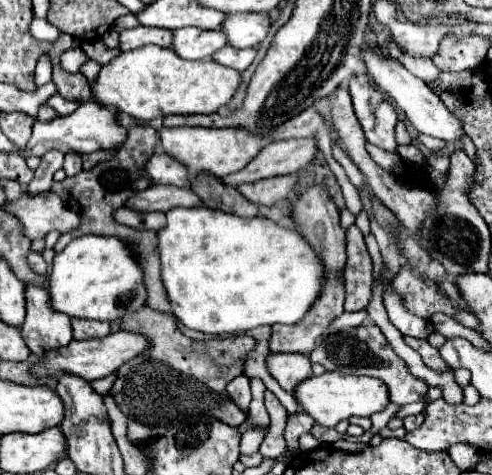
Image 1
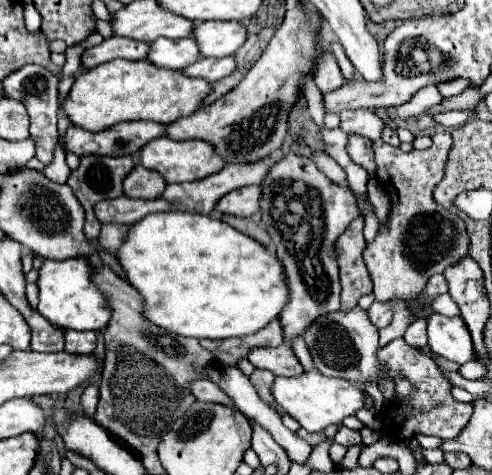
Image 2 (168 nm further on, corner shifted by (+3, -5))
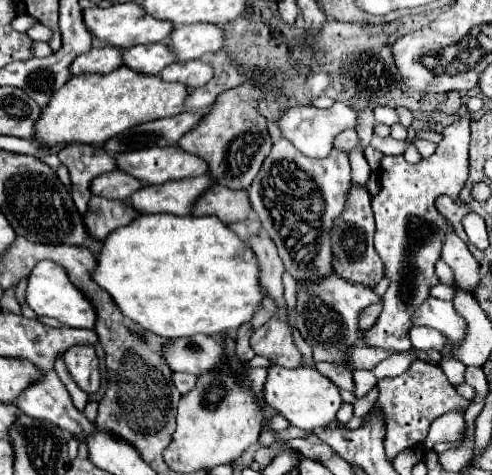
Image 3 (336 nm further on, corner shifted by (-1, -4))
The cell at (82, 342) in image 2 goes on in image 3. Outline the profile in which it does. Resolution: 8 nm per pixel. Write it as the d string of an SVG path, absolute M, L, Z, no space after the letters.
M73 345L65 351L65 363L75 383L85 393L99 391L99 359L93 345Z

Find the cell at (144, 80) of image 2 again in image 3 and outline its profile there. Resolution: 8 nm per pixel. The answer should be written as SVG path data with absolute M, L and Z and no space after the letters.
M125 65L113 73L73 75L41 113L37 121L37 141L47 147L69 143L101 145L129 127L183 113L187 95L189 87L183 83L167 83L161 75L141 75Z

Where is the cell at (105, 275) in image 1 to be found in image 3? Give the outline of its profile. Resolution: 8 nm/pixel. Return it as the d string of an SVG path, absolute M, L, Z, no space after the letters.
M41 261L33 267L27 283L27 303L37 315L53 317L61 321L67 327L79 327L79 329L95 329L97 311L91 305L91 301L69 281L67 271L53 263L53 261Z

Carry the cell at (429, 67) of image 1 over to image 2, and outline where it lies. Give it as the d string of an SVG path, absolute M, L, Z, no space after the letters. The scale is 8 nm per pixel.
M427 86L427 88L423 88L423 90L419 90L407 104L399 106L399 108L395 110L395 114L397 114L399 120L409 120L411 116L417 116L417 114L421 114L423 110L427 110L429 106L439 104L439 102L441 102L439 90L437 90L435 86Z

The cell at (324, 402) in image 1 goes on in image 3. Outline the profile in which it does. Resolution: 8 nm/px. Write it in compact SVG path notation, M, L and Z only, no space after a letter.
M271 365L267 381L265 381L265 399L291 425L305 429L305 431L313 431L317 427L327 427L335 419L339 407L343 405L339 387L331 379L321 375L315 367L285 369L279 365Z

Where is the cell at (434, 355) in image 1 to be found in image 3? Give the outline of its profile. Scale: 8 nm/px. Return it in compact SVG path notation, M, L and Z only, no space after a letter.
M413 361L405 373L397 377L385 377L379 381L379 385L381 393L375 407L381 411L385 423L385 455L389 459L417 443L423 443L431 423L437 417L451 411L463 411L469 407L469 401L455 391L441 367L425 361Z

